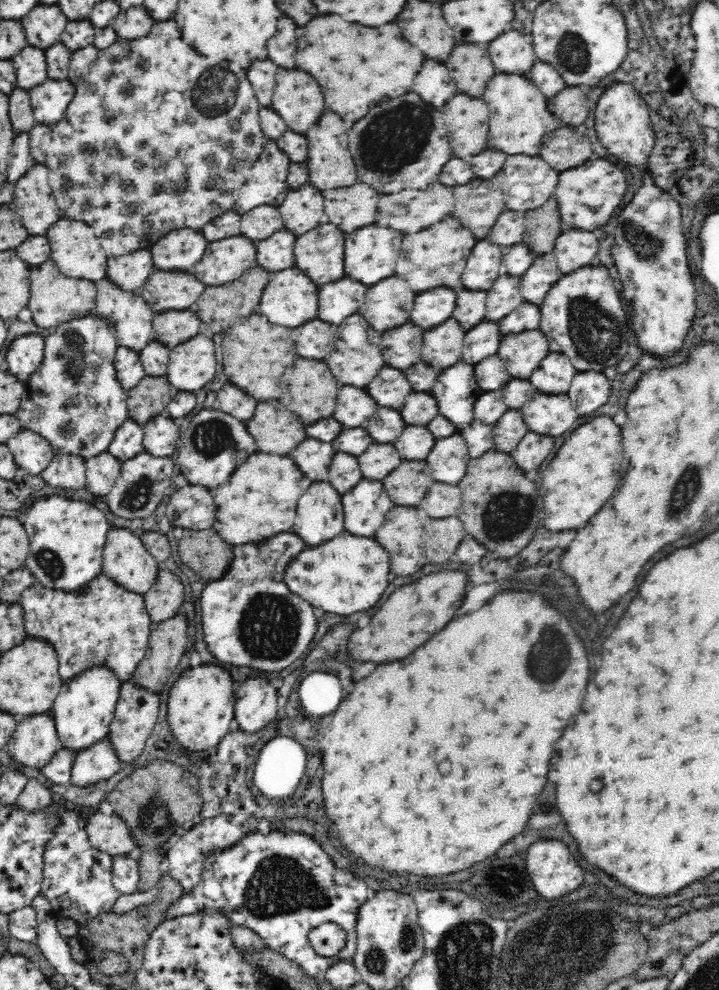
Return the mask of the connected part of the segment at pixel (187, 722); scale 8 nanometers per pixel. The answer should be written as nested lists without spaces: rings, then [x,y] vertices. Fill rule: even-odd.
[[[216,666],[192,667],[184,670],[179,679],[171,686],[167,701],[168,724],[178,740],[178,744],[192,752],[202,752],[208,748],[214,748],[230,732],[230,722],[234,720],[234,691],[232,690],[232,678],[225,670]]]

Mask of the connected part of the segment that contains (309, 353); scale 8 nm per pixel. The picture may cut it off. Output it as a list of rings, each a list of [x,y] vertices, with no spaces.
[[[312,320],[298,328],[294,328],[294,344],[302,358],[324,360],[331,353],[331,344],[337,334],[332,330],[335,327],[323,320]]]

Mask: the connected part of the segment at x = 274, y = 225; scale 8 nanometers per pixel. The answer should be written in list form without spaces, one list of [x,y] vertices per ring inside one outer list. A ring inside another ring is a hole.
[[[262,205],[241,214],[241,234],[252,240],[264,240],[278,230],[284,230],[283,218],[277,206]]]

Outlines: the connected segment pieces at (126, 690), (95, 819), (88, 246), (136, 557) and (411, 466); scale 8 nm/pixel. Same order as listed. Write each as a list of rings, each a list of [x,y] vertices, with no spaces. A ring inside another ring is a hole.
[[[133,682],[124,683],[119,688],[118,700],[109,724],[107,739],[120,764],[132,764],[143,753],[146,741],[154,728],[154,722],[156,722],[158,705],[158,695],[140,688]]]
[[[94,810],[85,822],[88,843],[94,848],[111,854],[114,858],[134,849],[129,826],[117,816],[106,816]]]
[[[62,219],[50,225],[46,237],[49,240],[51,260],[54,261],[60,274],[64,277],[80,279],[84,281],[98,282],[106,279],[107,260],[106,253],[98,239],[94,237],[94,231],[84,222]]]
[[[116,528],[110,530],[103,552],[104,576],[128,592],[144,596],[157,584],[161,568],[161,564],[148,553],[138,535],[129,530],[117,530]]]
[[[402,462],[398,470],[388,474],[382,482],[394,504],[418,506],[434,484],[434,478],[426,462]]]

